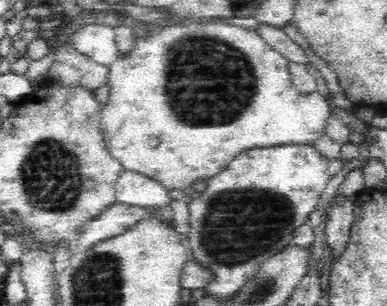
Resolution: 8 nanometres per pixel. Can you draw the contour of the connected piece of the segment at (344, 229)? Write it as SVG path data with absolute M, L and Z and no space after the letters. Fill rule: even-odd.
M338 196L334 198L331 206L331 222L326 227L328 251L331 251L331 262L335 263L343 252L349 248L350 234L354 224L354 201L353 200L338 200Z

